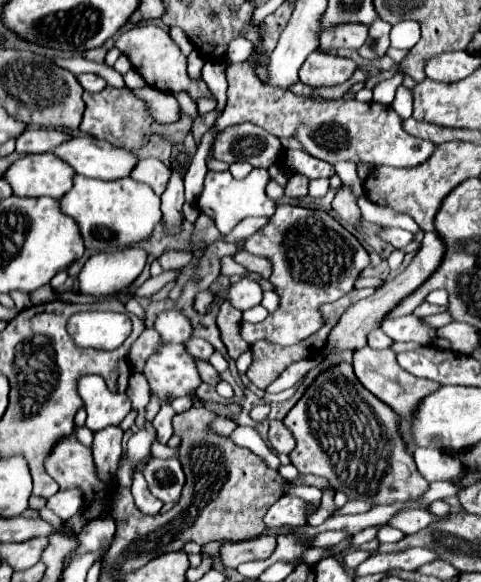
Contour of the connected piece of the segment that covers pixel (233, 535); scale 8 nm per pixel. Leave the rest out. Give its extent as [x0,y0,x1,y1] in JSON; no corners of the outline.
[102,405,336,565]

